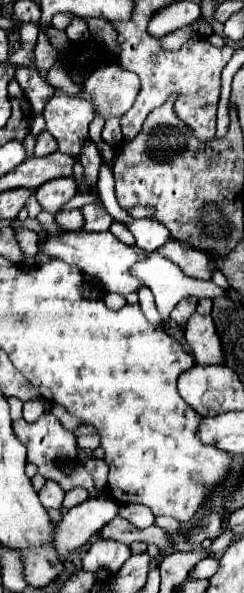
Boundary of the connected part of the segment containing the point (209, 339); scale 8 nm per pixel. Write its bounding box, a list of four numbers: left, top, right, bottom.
[185,312,223,366]

